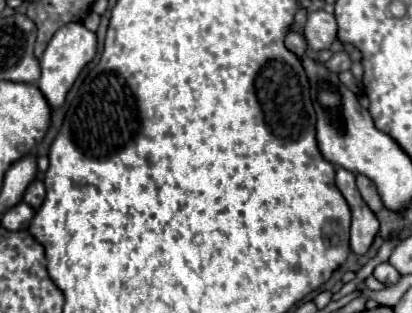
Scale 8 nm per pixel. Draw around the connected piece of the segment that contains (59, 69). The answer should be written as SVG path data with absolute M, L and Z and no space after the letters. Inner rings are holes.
M70 22L70 24L64 24L54 36L52 40L48 42L46 50L44 50L44 56L40 58L40 66L42 66L42 76L38 80L38 88L42 90L42 94L46 96L46 100L50 102L52 108L58 108L68 90L72 88L74 80L78 78L80 70L96 56L96 50L98 50L98 38L94 32L90 32L82 22Z

